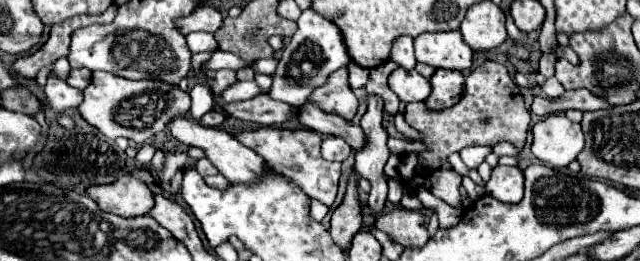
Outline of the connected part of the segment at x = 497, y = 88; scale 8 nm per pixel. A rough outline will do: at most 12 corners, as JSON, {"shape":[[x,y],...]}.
{"shape":[[485,61],[451,109],[409,103],[423,153],[397,173],[459,205],[447,157],[469,145],[525,145],[529,109],[505,65]]}

